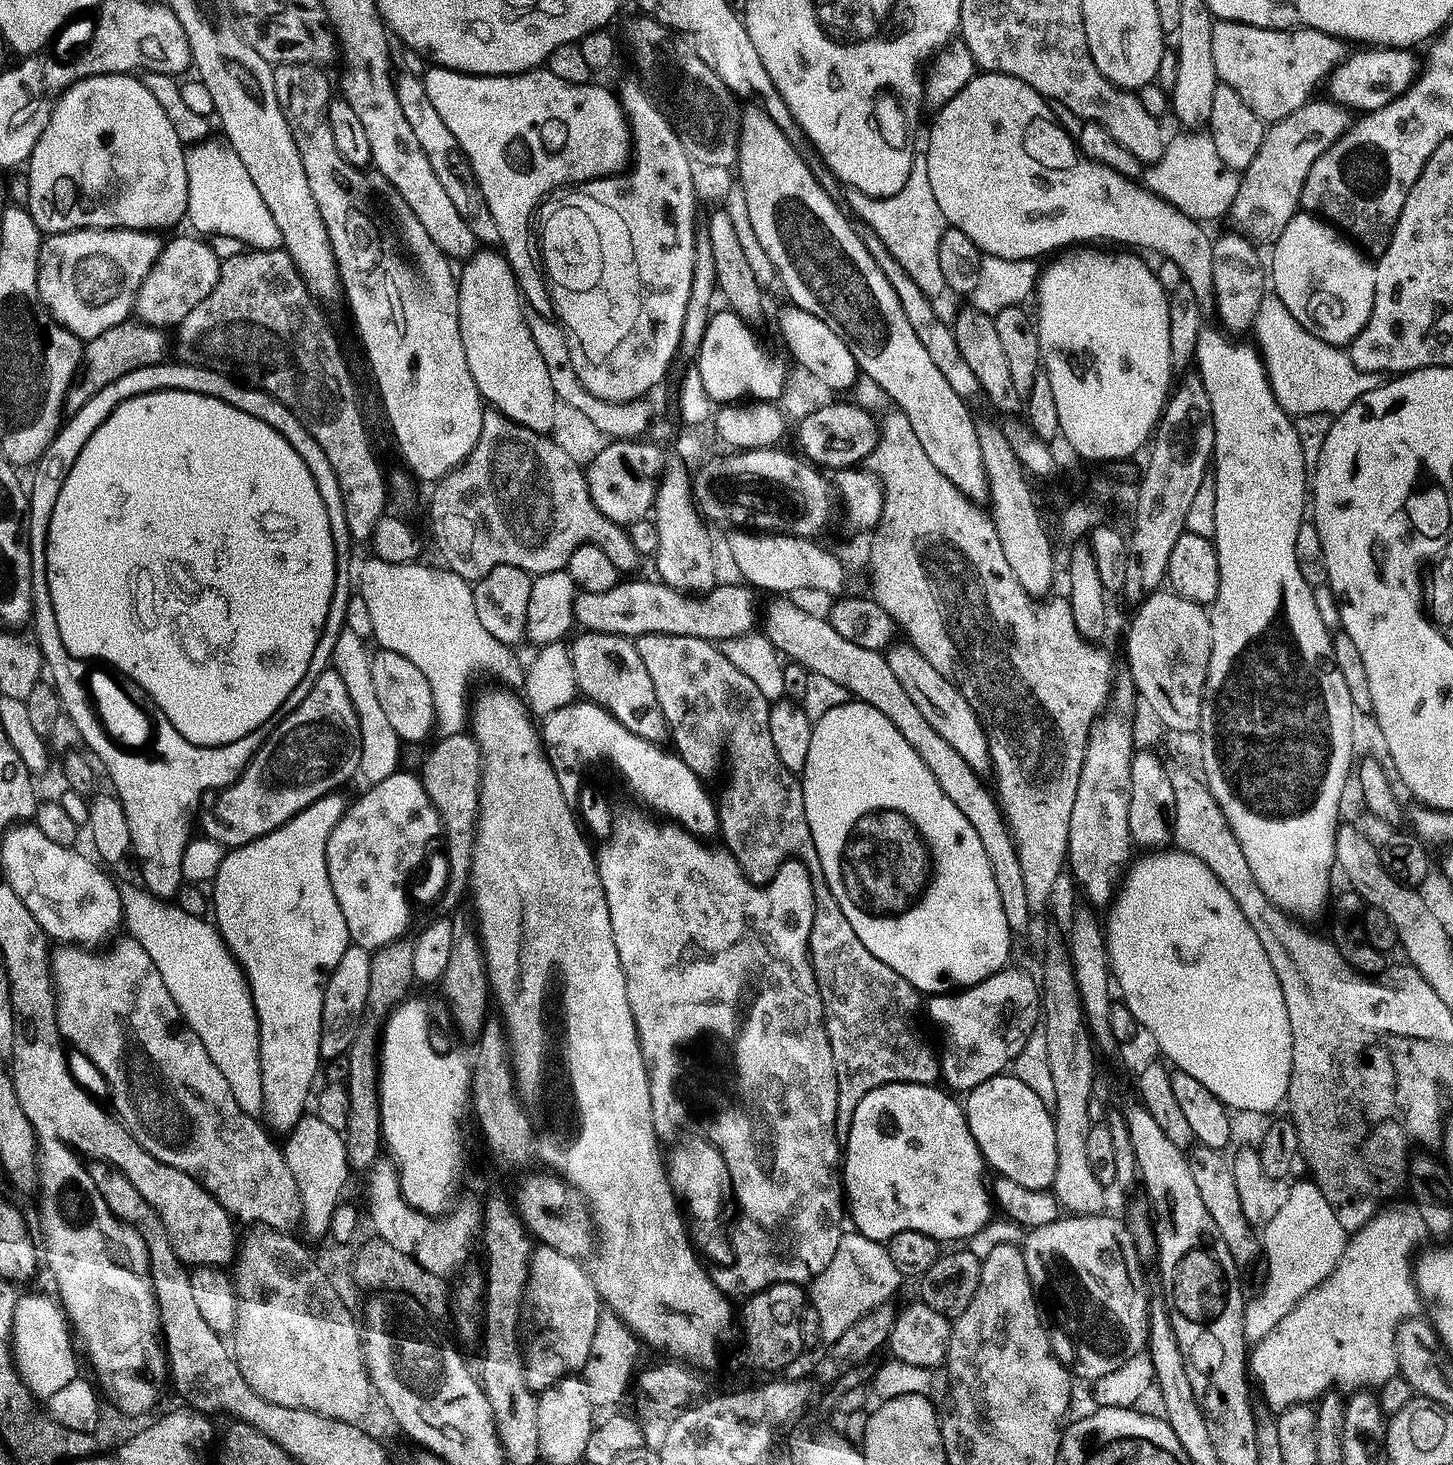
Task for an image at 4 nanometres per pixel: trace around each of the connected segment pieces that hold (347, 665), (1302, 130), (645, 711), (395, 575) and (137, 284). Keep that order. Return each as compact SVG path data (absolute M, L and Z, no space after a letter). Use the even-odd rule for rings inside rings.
M344 630L337 638L336 645L330 648L330 660L334 671L340 675L342 682L346 682L346 690L350 690L350 702L354 702L354 710L358 714L358 726L362 738L362 762L359 775L368 779L369 785L386 782L394 773L401 771L400 748L402 741L399 734L390 726L381 704L378 702L378 693L374 691L372 678L372 663L370 661L369 645L358 638L357 634Z
M1310 102L1302 106L1302 110L1271 125L1264 133L1264 141L1254 162L1250 162L1248 171L1243 173L1230 220L1236 223L1235 231L1239 235L1248 237L1257 246L1275 245L1282 230L1290 226L1292 219L1301 211L1302 190L1306 186L1306 178L1310 178L1310 170L1314 170L1314 162L1318 162L1330 146L1337 144L1354 123L1349 109L1331 102L1316 103Z
M585 630L579 634L581 636L570 644L572 679L579 695L585 701L595 704L597 709L614 717L638 738L649 740L652 744L660 744L664 739L667 741L670 729L658 706L654 682L650 682L646 662L642 662L635 643L626 636L611 636Z
M377 558L370 559L368 565L358 572L358 595L366 600L367 609L370 610L370 617L373 623L373 634L375 643L380 643L379 647L385 652L393 652L394 654L402 654L402 658L410 658L410 662L414 662L414 666L418 666L418 670L426 676L426 682L430 684L430 690L434 692L434 710L436 711L436 728L441 737L461 735L469 727L470 724L470 700L468 704L468 687L472 684L475 676L480 676L483 672L493 672L497 676L499 683L504 686L520 686L523 685L526 675L525 669L520 668L520 664L516 661L516 656L511 647L506 644L498 643L493 636L486 634L486 626L482 626L482 622L478 622L478 614L476 613L476 593L473 585L461 578L458 574L447 570L435 572L432 568L423 568L423 563L415 562L404 565L391 565L390 562L382 562Z
M87 228L81 232L67 232L66 234L58 234L57 236L48 236L44 241L44 245L40 248L40 269L38 270L38 290L40 291L42 302L48 308L48 313L62 327L70 330L70 334L74 334L79 340L85 342L106 334L106 330L114 330L114 326L129 323L136 306L138 294L142 290L146 278L154 270L156 259L164 252L165 241L160 239L161 237L155 232L131 232L130 230L122 230L121 228L117 228L115 232L106 232L99 228Z

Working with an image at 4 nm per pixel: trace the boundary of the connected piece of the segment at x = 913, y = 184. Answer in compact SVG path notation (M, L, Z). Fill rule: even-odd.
M913 159L912 173L906 186L902 186L902 190L898 190L898 194L890 198L879 200L854 191L849 191L847 195L849 204L847 207L851 215L861 225L864 223L863 227L874 233L884 243L886 250L894 254L898 266L906 270L911 280L918 282L918 290L922 290L930 298L937 298L936 296L948 292L946 278L942 278L942 262L938 258L938 250L950 225L942 214L942 206L938 206L938 198L934 198L927 159Z

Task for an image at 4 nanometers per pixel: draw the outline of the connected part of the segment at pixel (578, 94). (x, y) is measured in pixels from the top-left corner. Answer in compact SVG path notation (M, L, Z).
M439 66L429 67L428 76L423 77L426 86L426 94L430 94L430 102L434 102L434 110L442 114L442 122L450 126L450 134L458 138L460 149L468 155L468 161L472 164L472 173L476 175L476 181L480 187L480 193L484 201L490 206L490 212L498 223L500 241L503 253L508 258L508 264L514 269L516 280L519 282L521 295L525 303L532 309L537 310L547 320L553 319L554 305L551 291L545 275L540 271L540 264L534 249L534 236L530 234L530 224L534 222L538 209L545 200L561 190L571 189L573 186L586 184L590 180L599 180L606 176L615 176L623 173L629 167L632 151L632 129L628 126L628 117L624 115L624 107L620 105L619 95L608 88L599 88L596 82L590 84L567 84L562 78L554 78L554 74L547 70L533 70L521 72L518 76L467 76L464 72L455 72L449 68Z

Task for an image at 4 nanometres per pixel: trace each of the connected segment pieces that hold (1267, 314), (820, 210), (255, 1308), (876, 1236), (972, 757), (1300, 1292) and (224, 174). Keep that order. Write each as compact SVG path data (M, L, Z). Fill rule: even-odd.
M1275 294L1265 295L1254 325L1255 334L1255 343L1260 355L1264 357L1264 365L1268 371L1268 379L1272 381L1274 394L1282 410L1286 410L1293 418L1310 414L1326 414L1333 418L1341 416L1346 410L1350 410L1350 406L1354 406L1354 402L1384 387L1386 383L1381 373L1358 370L1351 355L1344 348L1336 348L1333 344L1322 342L1322 338L1314 338L1314 334L1310 334L1310 330L1306 330L1302 322L1298 322L1298 318L1290 314L1290 310L1286 310L1284 303Z
M755 107L740 116L738 184L746 194L746 206L750 206L754 234L758 234L758 242L765 248L770 262L774 262L779 283L784 283L792 299L789 301L795 307L806 310L806 314L822 318L822 322L826 322L826 326L830 326L830 330L834 330L834 334L850 346L850 354L854 354L861 373L882 386L889 401L896 404L895 407L906 418L910 418L910 426L914 426L914 434L918 434L918 442L922 442L922 450L926 450L930 462L934 462L934 466L938 466L938 470L942 470L942 474L946 474L946 478L950 478L950 482L954 482L960 493L973 504L987 505L990 500L988 475L982 462L982 446L978 442L978 420L968 409L971 408L969 401L954 394L942 370L934 366L926 346L918 342L918 334L914 334L914 326L910 326L910 320L902 310L902 302L898 294L894 294L894 286L890 286L886 274L878 262L874 262L863 235L859 231L856 233L857 225L850 219L849 213L836 205L837 197L822 190L813 167L808 166L788 141L789 135L764 113L763 107Z
M252 1230L248 1237L243 1237L242 1251L235 1261L234 1283L236 1285L236 1295L240 1297L240 1321L236 1323L234 1341L234 1359L236 1364L242 1370L242 1378L266 1402L274 1402L274 1406L286 1406L290 1410L310 1410L322 1414L331 1420L346 1422L347 1424L359 1425L360 1420L368 1416L368 1411L372 1408L374 1401L374 1389L372 1380L368 1377L368 1367L364 1361L364 1342L362 1339L362 1328L358 1323L357 1317L342 1304L335 1288L328 1280L326 1274L320 1269L319 1262L315 1255L308 1253L308 1248L304 1244L299 1244L295 1235L286 1232L274 1232L271 1230Z
M887 1084L870 1094L866 1094L866 1098L862 1098L862 1102L858 1102L858 1110L854 1114L854 1123L850 1126L850 1134L846 1138L846 1147L842 1152L842 1187L851 1223L852 1220L856 1223L855 1231L859 1235L881 1242L891 1242L895 1236L903 1232L926 1234L941 1242L968 1240L971 1236L977 1235L979 1237L984 1228L993 1222L994 1196L990 1191L990 1184L984 1181L986 1161L979 1150L978 1142L974 1140L974 1135L970 1132L967 1114L961 1101L951 1100L947 1095L952 1097L943 1087L930 1084Z
M897 643L888 649L886 655L890 670L894 670L898 682L902 682L914 706L922 710L926 722L930 722L930 726L934 726L934 730L938 730L938 734L942 734L942 738L946 738L946 742L950 742L950 746L954 746L954 750L958 750L958 754L966 758L966 762L975 772L991 773L993 767L988 734L968 699L949 680L942 678L942 674L938 674L938 670L934 670L934 666L930 666L930 662L926 662L924 655L912 647L911 643Z
M1310 1180L1296 1183L1274 1218L1262 1231L1262 1252L1268 1256L1268 1277L1264 1296L1247 1301L1244 1309L1244 1329L1249 1345L1261 1344L1280 1325L1282 1318L1318 1286L1334 1274L1346 1250L1350 1233L1345 1230L1333 1207L1317 1185Z
M199 143L191 149L186 162L186 174L190 178L190 221L197 233L205 237L228 236L249 244L257 252L275 252L283 245L282 230L274 222L262 194L250 182L246 166L238 154L223 143ZM205 232L205 233L204 233Z

